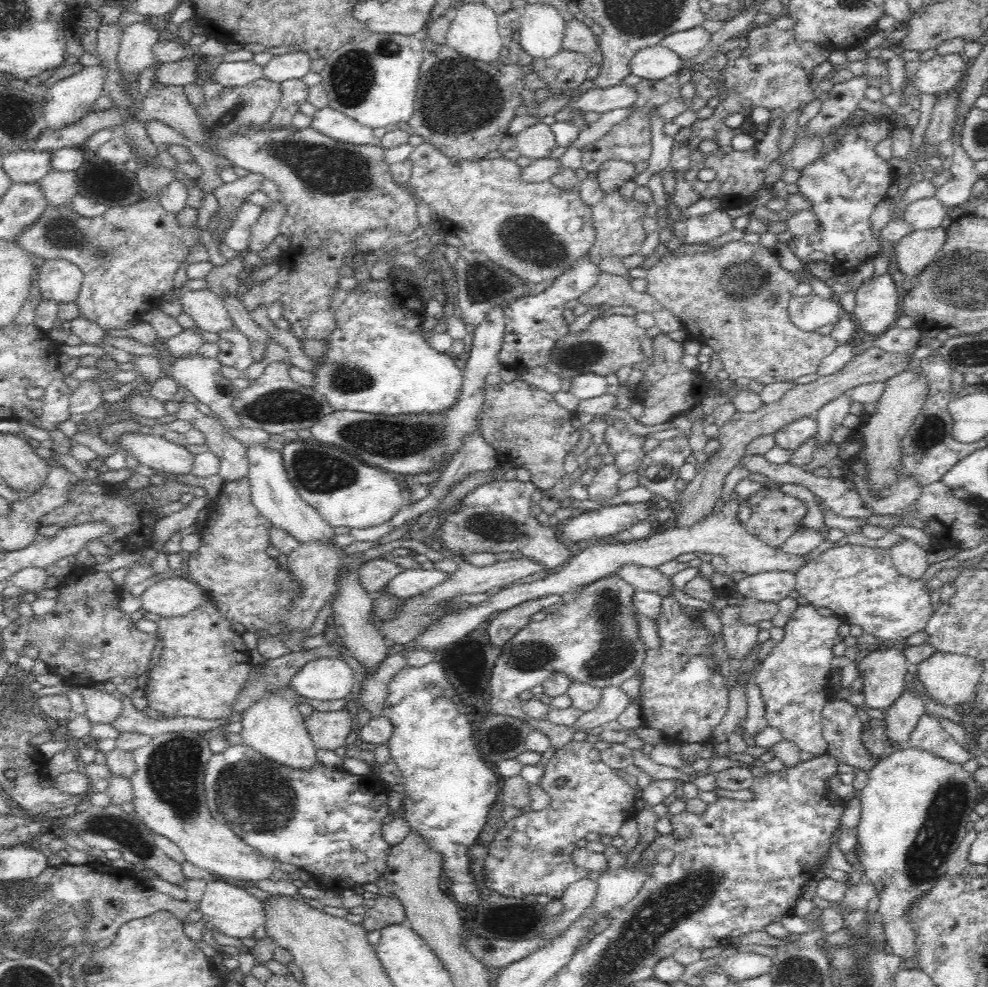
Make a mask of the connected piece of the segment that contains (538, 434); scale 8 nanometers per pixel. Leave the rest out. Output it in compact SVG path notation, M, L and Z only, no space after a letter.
M518 379L512 383L501 382L495 387L487 386L484 391L484 400L480 410L482 435L486 443L497 452L499 464L513 461L519 468L528 468L531 474L531 481L540 491L550 490L565 475L564 459L568 453L579 442L580 433L572 425L575 416L573 411L568 411L554 401L553 394L538 389Z

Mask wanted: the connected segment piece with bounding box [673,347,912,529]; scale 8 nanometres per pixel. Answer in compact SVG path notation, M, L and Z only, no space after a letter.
M873 347L859 357L853 356L850 362L836 374L819 377L809 384L793 384L778 402L763 404L758 410L750 413L736 411L730 420L720 427L718 434L720 447L717 452L709 456L700 473L696 473L689 483L683 484L684 490L679 504L679 512L674 517L674 527L678 527L678 529L690 528L716 510L726 475L730 474L730 471L738 466L741 458L747 455L748 445L754 442L756 438L776 434L778 430L782 430L784 426L788 426L796 419L816 415L817 410L826 406L831 400L838 398L838 395L843 392L852 392L856 386L871 382L887 382L893 376L904 372L911 359L912 355L908 353L886 353L880 348Z

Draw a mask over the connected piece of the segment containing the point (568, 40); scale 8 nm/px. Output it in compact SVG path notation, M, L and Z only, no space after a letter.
M576 18L566 23L563 49L586 55L591 60L592 65L599 68L603 63L598 38L596 38L590 27Z

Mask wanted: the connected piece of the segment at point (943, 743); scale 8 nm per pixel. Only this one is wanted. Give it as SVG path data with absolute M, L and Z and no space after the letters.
M924 714L911 732L907 743L914 749L922 749L937 758L944 758L951 764L964 766L972 759L964 747L958 745L954 737L936 721L936 718Z

